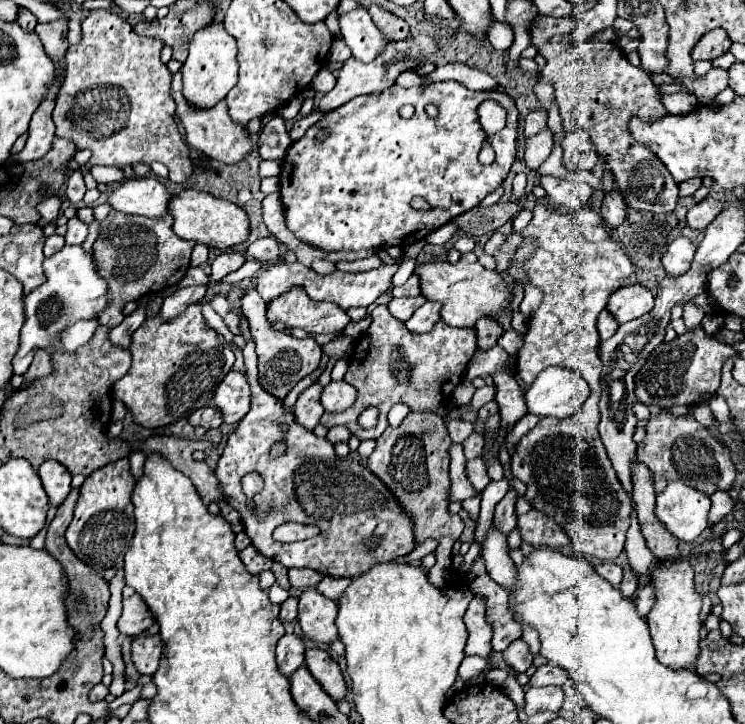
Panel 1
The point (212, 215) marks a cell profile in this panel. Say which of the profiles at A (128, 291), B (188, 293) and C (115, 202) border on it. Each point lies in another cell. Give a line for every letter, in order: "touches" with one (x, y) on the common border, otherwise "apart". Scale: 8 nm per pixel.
A: touches (178, 234)
B: apart
C: touches (168, 202)

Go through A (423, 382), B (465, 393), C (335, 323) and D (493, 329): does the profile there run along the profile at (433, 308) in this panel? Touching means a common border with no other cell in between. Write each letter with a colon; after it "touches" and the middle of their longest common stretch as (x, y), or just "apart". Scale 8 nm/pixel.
A: touches (418, 332)
B: apart
C: apart
D: apart

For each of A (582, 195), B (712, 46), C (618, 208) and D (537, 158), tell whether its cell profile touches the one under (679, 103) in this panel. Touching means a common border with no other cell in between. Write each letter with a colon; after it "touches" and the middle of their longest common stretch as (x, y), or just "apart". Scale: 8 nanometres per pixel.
A: apart
B: apart
C: apart
D: apart

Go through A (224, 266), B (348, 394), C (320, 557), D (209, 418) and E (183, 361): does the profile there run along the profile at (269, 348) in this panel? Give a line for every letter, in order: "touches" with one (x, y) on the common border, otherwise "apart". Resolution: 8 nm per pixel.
A: apart
B: apart
C: touches (255, 349)
D: apart
E: apart

